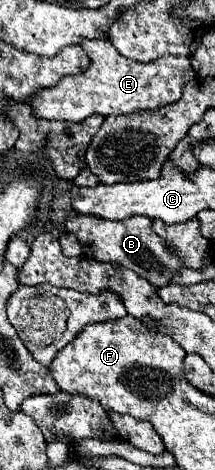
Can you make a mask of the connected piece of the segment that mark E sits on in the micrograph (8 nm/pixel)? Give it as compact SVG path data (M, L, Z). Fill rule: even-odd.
M82 39L80 47L90 59L90 67L82 75L66 75L54 87L36 89L28 105L40 119L84 121L90 115L126 115L142 109L158 109L180 99L182 85L196 77L188 57L164 55L150 63L138 63L122 57L108 39Z

